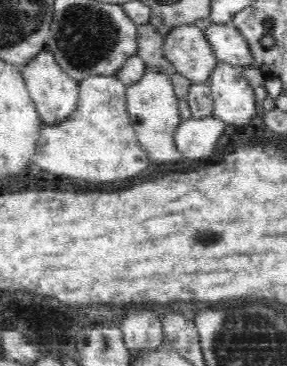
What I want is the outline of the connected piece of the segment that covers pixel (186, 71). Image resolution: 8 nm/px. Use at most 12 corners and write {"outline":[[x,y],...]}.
{"outline":[[187,24],[163,38],[164,61],[192,85],[218,61],[203,30]]}

